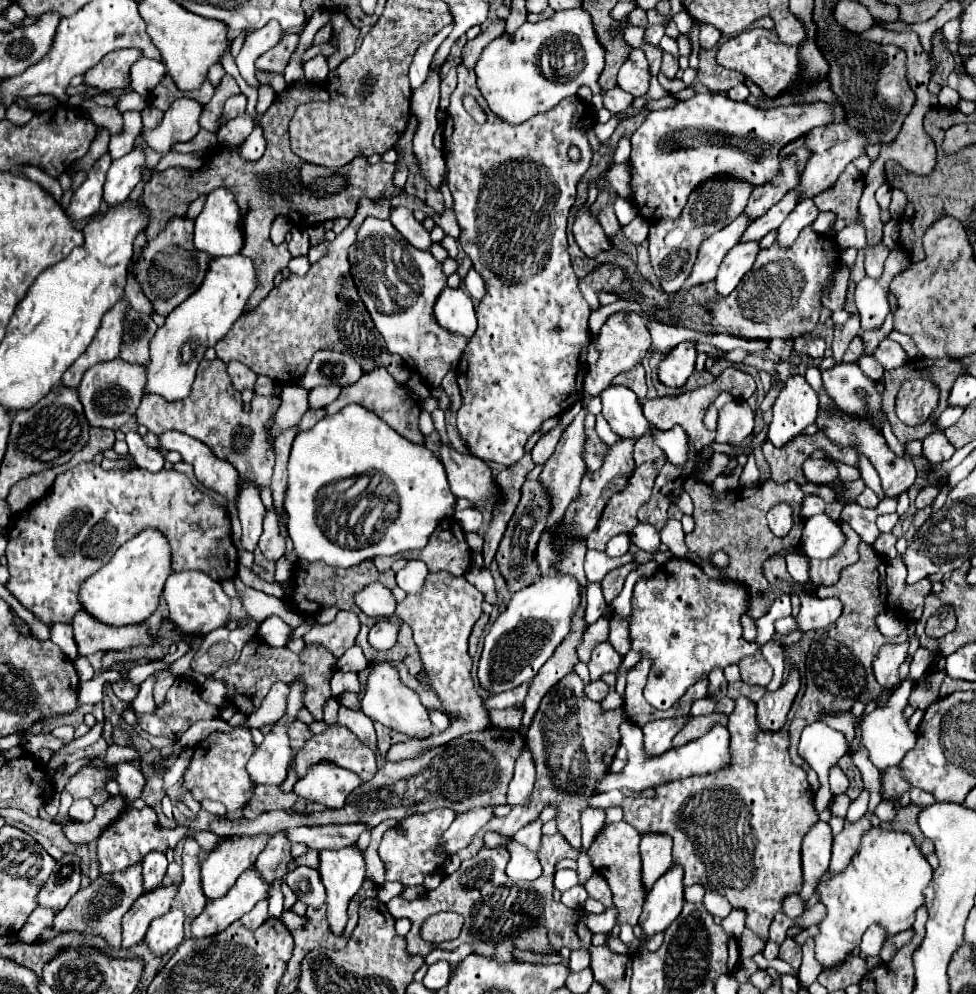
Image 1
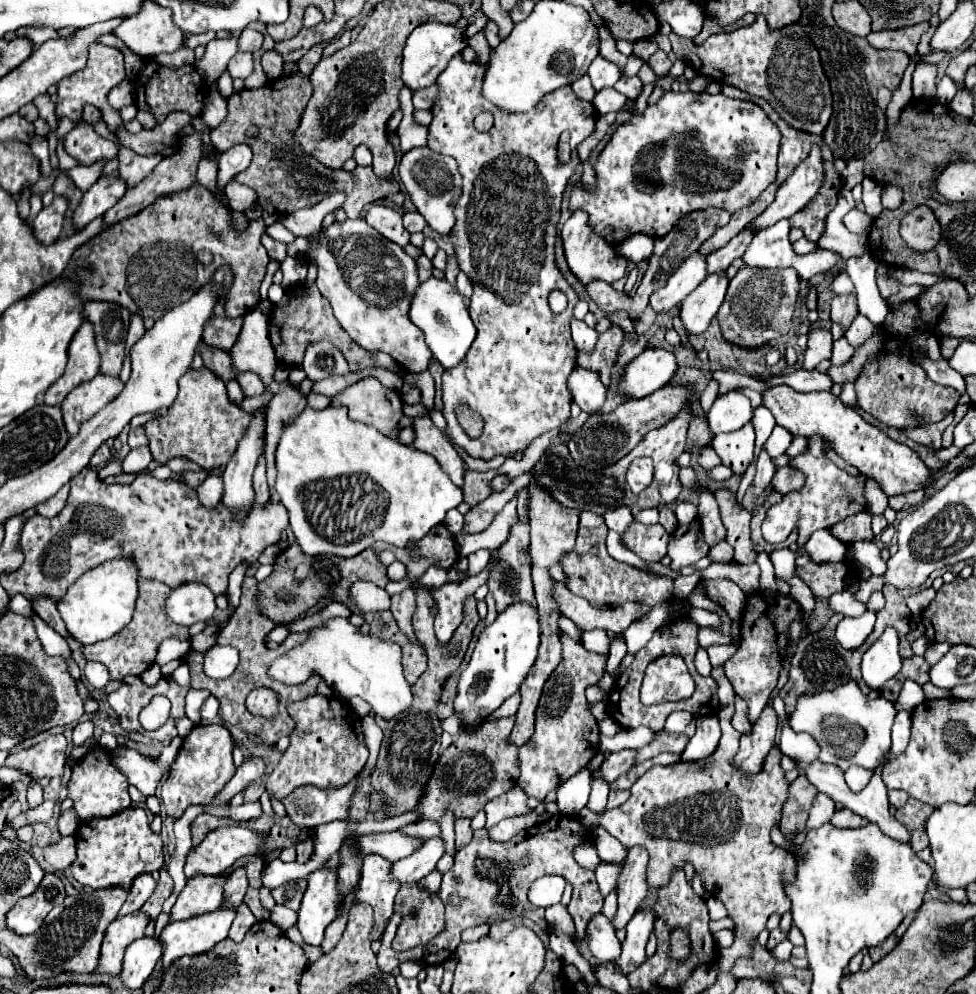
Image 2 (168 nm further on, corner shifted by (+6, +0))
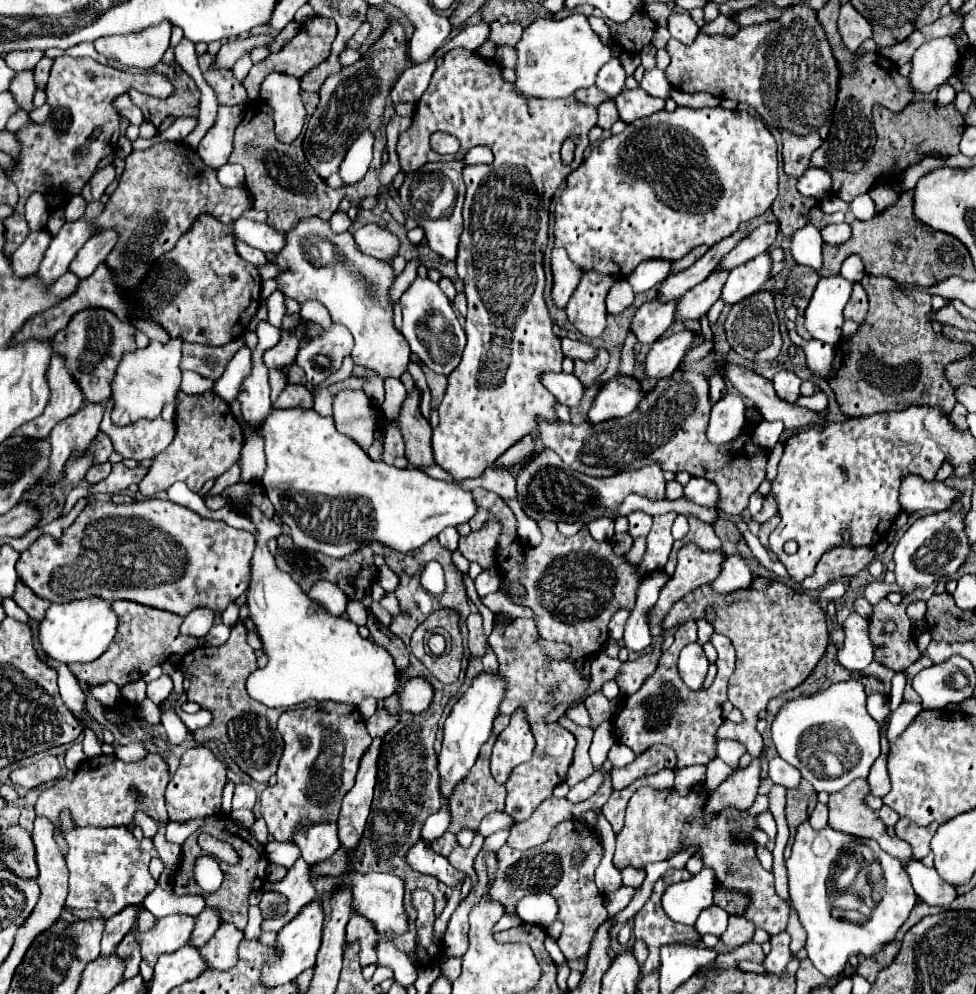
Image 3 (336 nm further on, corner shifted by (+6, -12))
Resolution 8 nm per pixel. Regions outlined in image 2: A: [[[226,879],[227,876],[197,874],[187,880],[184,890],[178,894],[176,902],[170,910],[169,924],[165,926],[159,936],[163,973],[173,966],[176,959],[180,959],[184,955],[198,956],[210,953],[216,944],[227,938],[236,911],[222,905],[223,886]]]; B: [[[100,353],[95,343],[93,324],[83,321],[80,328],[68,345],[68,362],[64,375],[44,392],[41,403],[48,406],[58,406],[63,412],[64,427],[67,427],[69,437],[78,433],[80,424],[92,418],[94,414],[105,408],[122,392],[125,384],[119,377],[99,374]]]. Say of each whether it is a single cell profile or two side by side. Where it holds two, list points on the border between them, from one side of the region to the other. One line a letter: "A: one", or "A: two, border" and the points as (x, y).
A: two, border (221, 905), (208, 913), (169, 923)
B: two, border (98, 374), (88, 381), (80, 383), (58, 406)

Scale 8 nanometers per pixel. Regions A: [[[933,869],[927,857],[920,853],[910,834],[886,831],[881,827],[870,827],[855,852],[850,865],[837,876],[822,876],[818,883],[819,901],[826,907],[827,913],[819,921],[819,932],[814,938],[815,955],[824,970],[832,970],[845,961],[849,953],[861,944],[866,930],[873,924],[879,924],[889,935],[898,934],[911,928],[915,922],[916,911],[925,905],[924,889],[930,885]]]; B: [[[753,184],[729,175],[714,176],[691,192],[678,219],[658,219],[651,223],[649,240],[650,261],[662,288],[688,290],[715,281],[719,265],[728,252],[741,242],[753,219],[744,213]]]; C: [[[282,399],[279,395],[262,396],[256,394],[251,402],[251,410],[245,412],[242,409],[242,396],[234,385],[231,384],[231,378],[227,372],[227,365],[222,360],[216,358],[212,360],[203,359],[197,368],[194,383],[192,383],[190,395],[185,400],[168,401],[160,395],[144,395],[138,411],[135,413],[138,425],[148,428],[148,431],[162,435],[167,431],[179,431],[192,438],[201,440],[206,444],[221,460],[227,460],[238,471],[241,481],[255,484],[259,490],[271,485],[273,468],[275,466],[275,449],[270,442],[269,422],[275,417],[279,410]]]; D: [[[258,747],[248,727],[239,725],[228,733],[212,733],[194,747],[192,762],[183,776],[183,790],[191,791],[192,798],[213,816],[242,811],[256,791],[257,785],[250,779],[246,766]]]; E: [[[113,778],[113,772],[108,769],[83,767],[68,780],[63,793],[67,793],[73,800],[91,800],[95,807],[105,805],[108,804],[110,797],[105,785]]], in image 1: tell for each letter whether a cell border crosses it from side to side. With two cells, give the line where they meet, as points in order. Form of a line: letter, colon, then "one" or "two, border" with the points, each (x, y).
A: one
B: two, border (743, 213), (712, 233), (699, 246), (692, 269), (681, 287)
C: one
D: two, border (199, 803), (207, 797), (215, 799), (228, 812)
E: one

